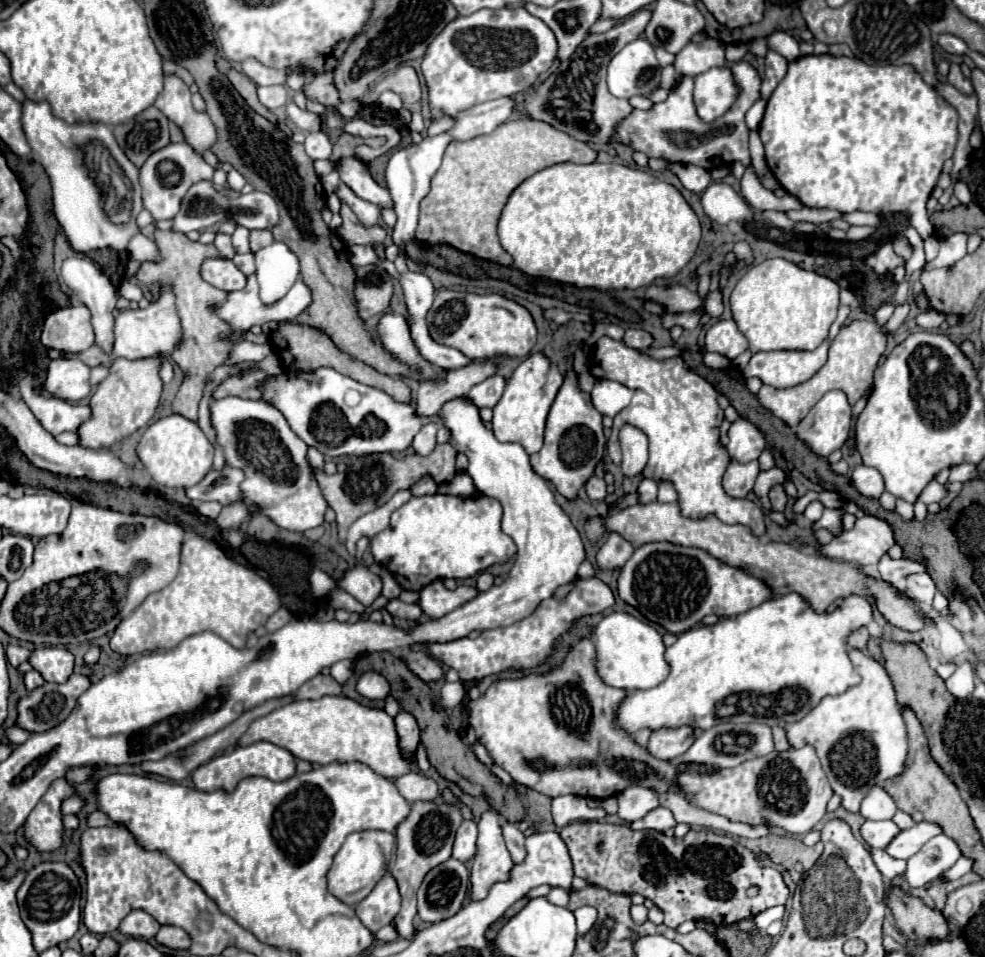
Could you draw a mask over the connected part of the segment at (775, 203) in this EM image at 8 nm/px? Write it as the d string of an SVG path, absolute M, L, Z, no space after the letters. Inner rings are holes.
M749 166L745 170L745 176L741 180L741 196L751 204L755 210L779 210L779 212L789 212L789 210L801 210L803 204L793 198L791 194L775 196L773 192L765 190L755 176L755 170Z

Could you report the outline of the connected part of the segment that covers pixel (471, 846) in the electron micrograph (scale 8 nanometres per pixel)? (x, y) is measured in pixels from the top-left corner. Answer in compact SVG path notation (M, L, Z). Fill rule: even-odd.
M463 820L455 834L455 844L453 844L453 858L465 862L475 856L475 846L477 842L477 824L473 820Z

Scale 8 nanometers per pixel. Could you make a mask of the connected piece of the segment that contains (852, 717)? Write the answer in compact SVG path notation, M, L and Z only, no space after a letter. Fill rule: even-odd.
M855 648L849 650L849 658L861 676L861 682L845 694L825 696L805 718L785 724L785 734L793 748L811 744L817 750L833 792L843 798L841 806L849 812L859 812L869 786L883 784L887 778L903 772L907 732L887 670Z

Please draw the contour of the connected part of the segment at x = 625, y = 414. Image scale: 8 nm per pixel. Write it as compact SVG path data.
M601 336L595 342L589 368L595 378L617 380L632 390L631 402L615 416L613 430L607 440L607 454L615 464L622 461L621 448L615 440L615 424L633 424L649 438L649 462L643 468L643 476L655 482L671 482L679 494L679 508L685 518L701 520L713 514L725 524L747 526L755 536L765 534L763 512L759 506L751 500L727 496L721 486L723 472L731 458L719 442L723 410L717 404L717 390L705 378L689 370L681 356L651 360L609 336Z

